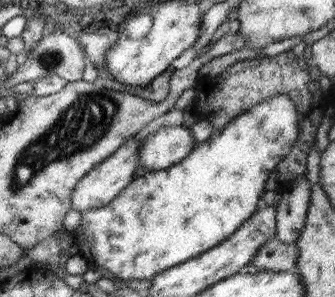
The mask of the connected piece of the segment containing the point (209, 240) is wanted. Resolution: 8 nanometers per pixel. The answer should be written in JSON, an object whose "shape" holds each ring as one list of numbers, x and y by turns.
{"shape":[[276,95,265,100,249,109,241,116,237,116,221,133,215,134,203,144,199,144,193,149,189,156,181,160,178,164,167,168,166,170,148,172,141,178,135,178,129,183,117,198,114,198,109,204,101,208,81,212,81,221,75,231,75,246,78,254,81,255,94,268,105,268,114,277,123,280,149,280,157,273,163,272,168,268,173,268,176,264,181,264,193,257,200,256,202,252,211,250,215,246,222,244,229,236,232,236,240,226,253,216,253,213,263,204,261,195,267,190,266,184,271,173,275,173,277,164,290,154,291,150,299,138,299,112,293,100,284,95]]}

